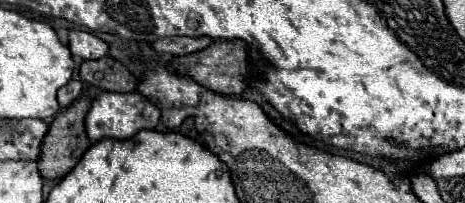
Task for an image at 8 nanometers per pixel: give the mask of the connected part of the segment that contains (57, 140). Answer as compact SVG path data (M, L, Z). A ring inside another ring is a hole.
M81 96L79 100L75 100L67 110L65 114L57 114L57 118L51 122L49 126L49 132L45 134L43 138L43 146L41 146L41 156L37 160L37 168L39 168L39 174L45 178L45 180L59 180L63 178L81 158L81 154L91 146L91 140L87 138L85 134L85 128L83 128L83 118L85 114L89 112L89 106L91 106L91 98L89 96Z

